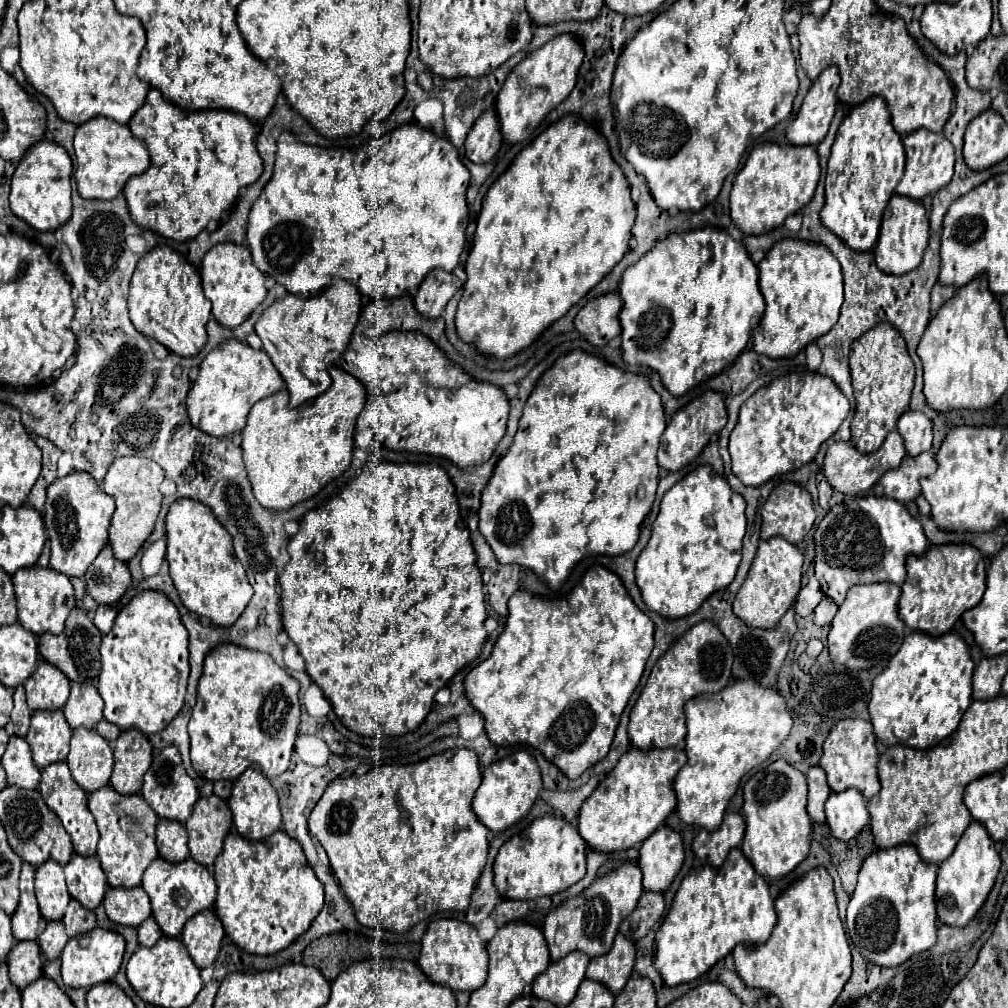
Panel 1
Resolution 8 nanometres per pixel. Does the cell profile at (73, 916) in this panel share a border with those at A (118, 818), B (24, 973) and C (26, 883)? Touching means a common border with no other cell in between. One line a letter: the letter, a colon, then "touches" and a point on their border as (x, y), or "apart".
A: apart
B: apart
C: apart

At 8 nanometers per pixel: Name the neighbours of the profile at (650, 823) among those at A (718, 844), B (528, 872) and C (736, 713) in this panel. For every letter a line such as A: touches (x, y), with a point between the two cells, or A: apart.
A: apart
B: touches (581, 835)
C: touches (677, 773)

